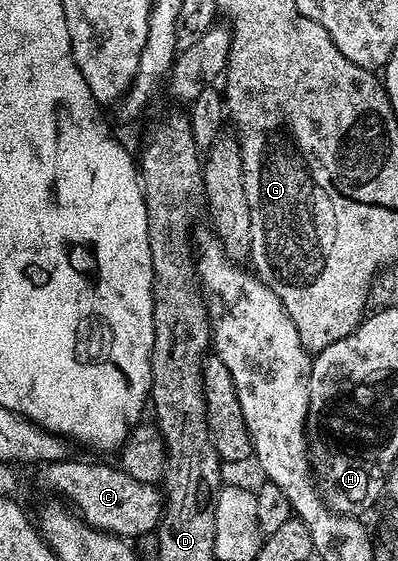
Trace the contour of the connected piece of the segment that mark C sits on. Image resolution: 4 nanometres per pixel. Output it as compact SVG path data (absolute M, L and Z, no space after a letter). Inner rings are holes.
M68 457L44 464L45 483L76 514L95 529L120 535L126 540L136 540L136 535L156 532L163 510L163 491L160 486L140 483L122 471L120 466L109 463L88 463L85 459Z

